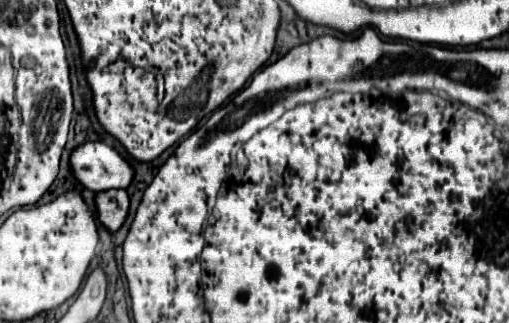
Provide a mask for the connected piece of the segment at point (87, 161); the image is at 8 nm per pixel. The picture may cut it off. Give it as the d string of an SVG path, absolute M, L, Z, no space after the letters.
M85 142L73 148L69 166L75 180L93 192L127 188L133 178L131 164L103 142Z

